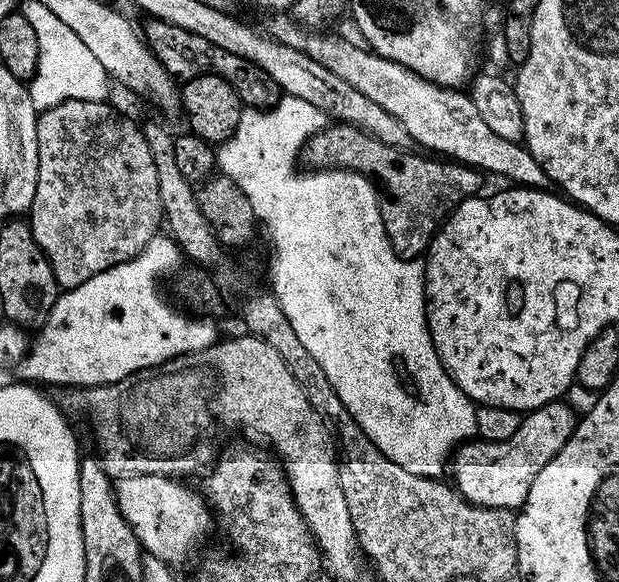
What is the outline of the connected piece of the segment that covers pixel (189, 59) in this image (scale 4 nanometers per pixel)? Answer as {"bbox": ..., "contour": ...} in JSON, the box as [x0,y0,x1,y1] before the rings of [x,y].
{"bbox":[145,20,277,108],"contour":[[[151,20],[148,23],[147,30],[145,29],[145,41],[172,78],[186,80],[198,74],[216,74],[229,80],[229,84],[233,84],[244,107],[266,108],[275,105],[277,87],[274,80],[249,60],[241,56],[233,56],[233,52],[225,52],[225,48],[217,48],[217,44],[209,44],[205,36],[197,36],[197,32],[177,28],[177,24],[160,20]]]}

